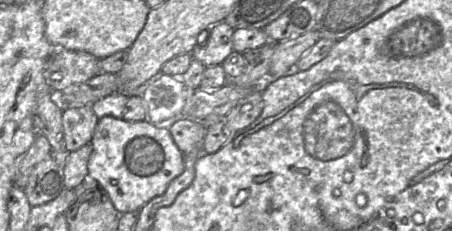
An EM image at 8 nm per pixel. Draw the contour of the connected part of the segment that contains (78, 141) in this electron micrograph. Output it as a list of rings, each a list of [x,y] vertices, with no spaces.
[[[91,105],[63,110],[65,150],[72,152],[90,143],[98,120]]]

